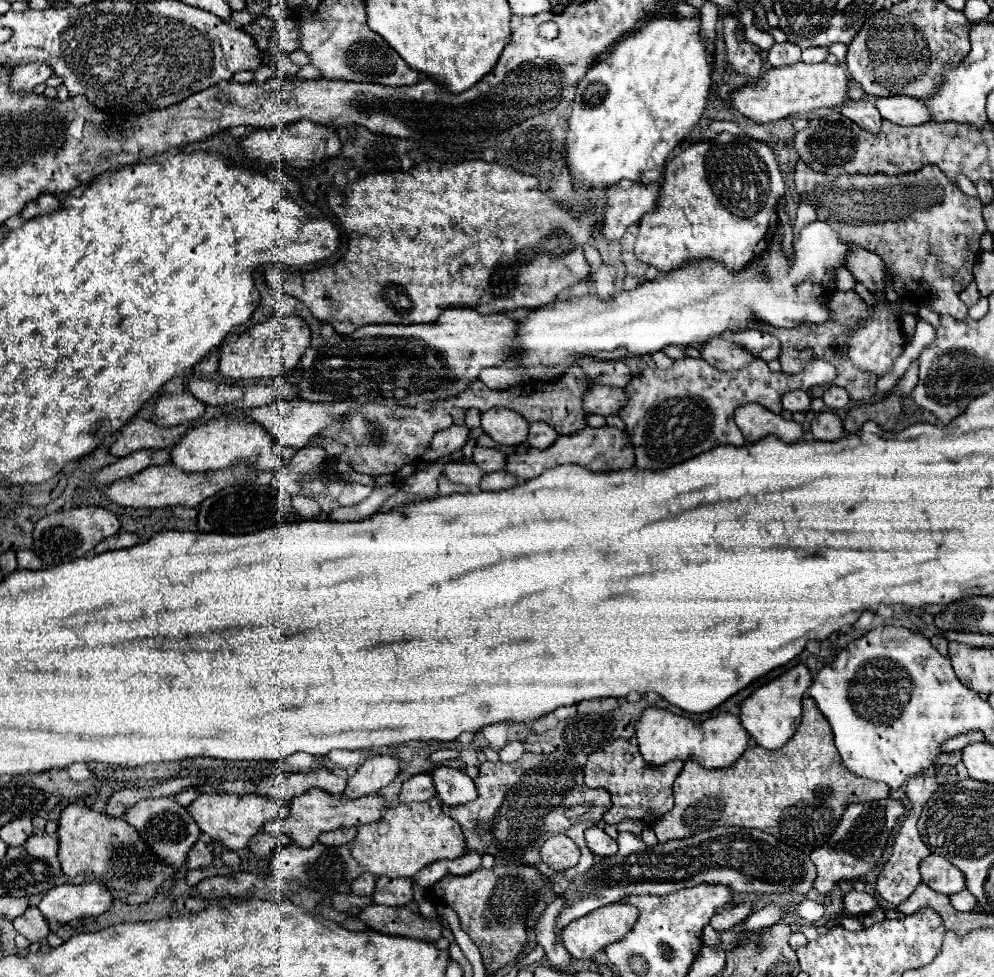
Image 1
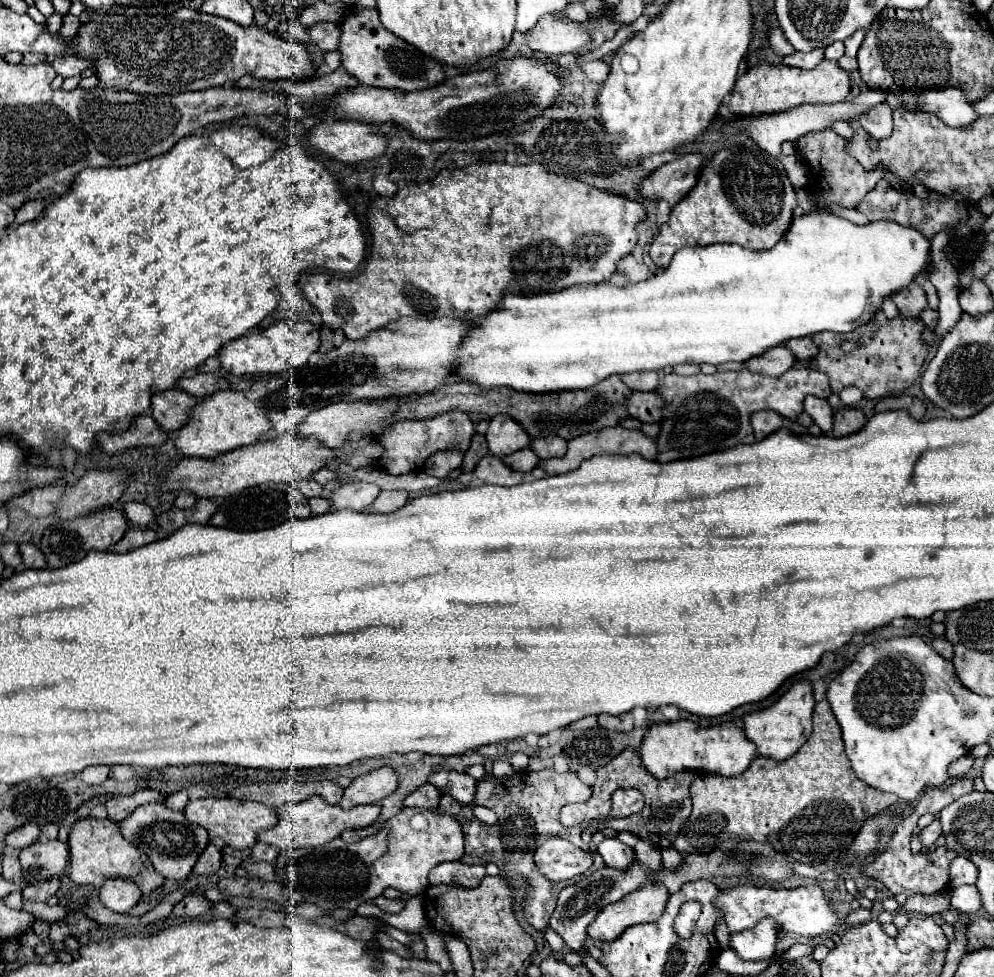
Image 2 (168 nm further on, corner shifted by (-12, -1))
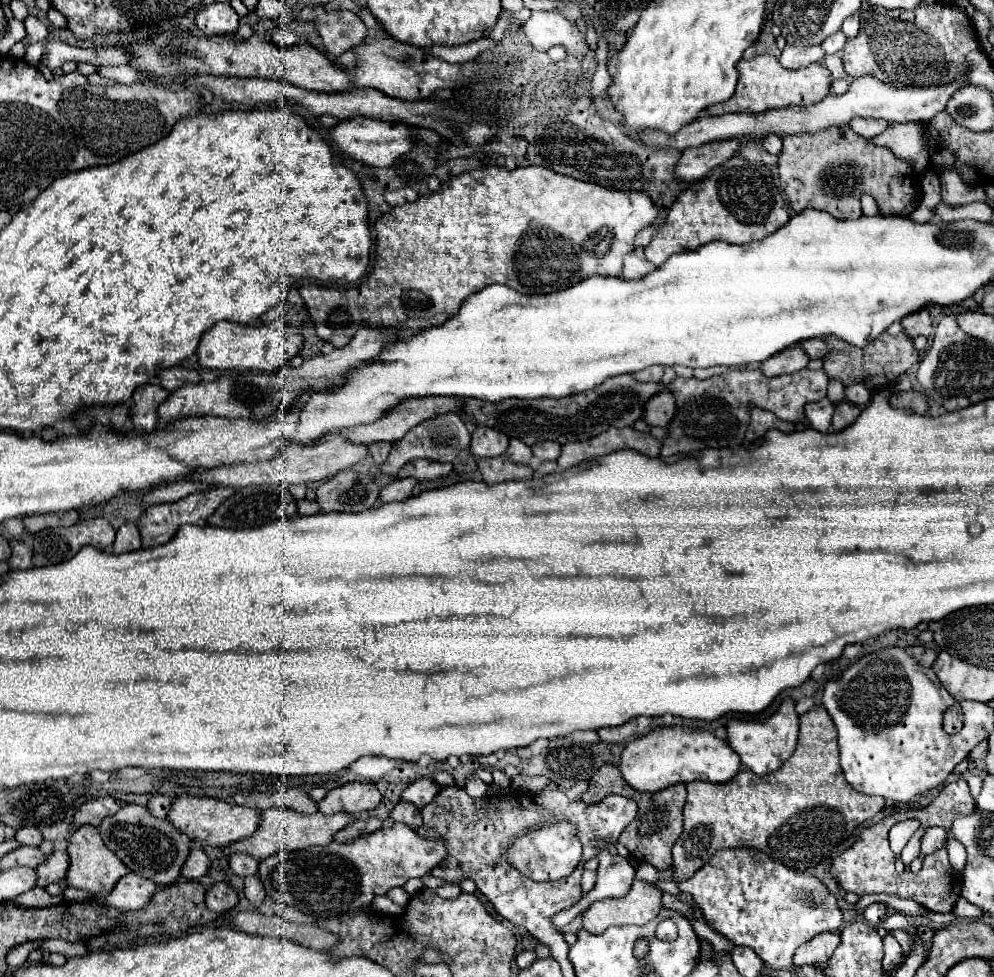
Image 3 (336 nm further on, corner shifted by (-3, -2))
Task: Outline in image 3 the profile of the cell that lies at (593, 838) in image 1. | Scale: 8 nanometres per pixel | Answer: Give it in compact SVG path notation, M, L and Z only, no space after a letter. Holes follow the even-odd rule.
M602 850L598 854L598 876L594 888L574 906L574 914L584 912L592 902L604 900L604 898L622 898L632 882L634 882L634 868L630 862L622 856L612 856L608 850Z

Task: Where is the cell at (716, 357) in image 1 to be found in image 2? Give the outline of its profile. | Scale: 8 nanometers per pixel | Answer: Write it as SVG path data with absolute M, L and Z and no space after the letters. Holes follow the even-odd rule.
M775 347L769 353L763 353L763 357L755 357L755 361L745 361L745 367L751 373L759 373L759 375L771 375L771 377L779 377L783 375L787 369L791 369L791 365L795 363L795 355L787 349L787 347Z

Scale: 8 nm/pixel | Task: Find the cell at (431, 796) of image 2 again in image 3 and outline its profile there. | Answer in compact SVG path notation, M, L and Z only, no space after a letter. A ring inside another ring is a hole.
M398 802L394 806L394 810L390 812L390 818L396 822L402 822L414 830L418 830L422 826L422 816L420 816L420 810L414 806L414 804L408 804L408 802Z

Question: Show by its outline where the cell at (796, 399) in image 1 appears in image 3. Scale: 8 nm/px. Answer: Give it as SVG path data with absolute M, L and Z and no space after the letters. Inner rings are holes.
M822 398L822 400L806 406L806 418L808 418L810 426L818 432L828 432L830 430L832 414L834 414L834 404L828 398Z

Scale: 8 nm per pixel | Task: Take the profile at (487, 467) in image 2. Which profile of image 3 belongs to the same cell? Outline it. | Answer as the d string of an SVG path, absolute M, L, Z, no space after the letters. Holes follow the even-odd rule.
M506 456L482 458L478 462L478 470L486 484L498 484L498 482L508 482L508 480L526 480L526 478L532 478L532 474L534 474L534 470L530 466L518 466L516 462L510 462Z

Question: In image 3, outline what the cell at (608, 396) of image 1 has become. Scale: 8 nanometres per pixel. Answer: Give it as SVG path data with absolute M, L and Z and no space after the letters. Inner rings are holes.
M662 390L660 394L656 394L646 404L644 420L650 426L662 426L662 428L666 428L672 422L674 414L676 414L676 400L674 400L672 392L670 390Z

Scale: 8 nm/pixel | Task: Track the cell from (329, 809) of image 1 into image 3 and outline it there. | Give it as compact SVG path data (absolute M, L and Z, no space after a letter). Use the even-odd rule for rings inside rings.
M270 808L270 810L264 810L260 814L260 824L258 824L258 830L254 832L254 836L232 842L228 848L222 848L222 850L224 850L224 854L244 852L244 854L250 854L258 860L264 860L264 858L268 858L272 854L278 854L278 852L302 850L302 848L314 846L314 844L330 844L334 834L338 830L342 830L352 820L356 820L356 816L344 814L344 812L342 814L332 814L332 816L324 816L322 812L316 812L312 816L304 816L304 814L288 812L288 810L282 810L282 808Z

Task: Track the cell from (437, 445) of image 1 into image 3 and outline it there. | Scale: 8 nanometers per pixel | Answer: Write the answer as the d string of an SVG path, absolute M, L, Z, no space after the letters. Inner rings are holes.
M414 460L414 462L408 462L398 478L416 478L416 480L434 480L434 478L440 478L440 476L446 476L448 472L452 470L452 464L448 462L430 462L430 460Z

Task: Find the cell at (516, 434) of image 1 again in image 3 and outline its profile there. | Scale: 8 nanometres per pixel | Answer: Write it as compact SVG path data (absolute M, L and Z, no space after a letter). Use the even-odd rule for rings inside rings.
M478 426L472 432L472 442L470 442L470 450L474 456L486 458L486 456L502 456L508 448L508 436L488 428L488 426Z

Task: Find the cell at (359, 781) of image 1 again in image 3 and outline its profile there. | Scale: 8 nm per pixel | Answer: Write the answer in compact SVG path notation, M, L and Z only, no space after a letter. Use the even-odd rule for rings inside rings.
M350 782L340 788L330 790L320 802L318 810L322 814L336 814L336 812L348 812L348 814L362 814L368 810L374 810L382 802L382 794L378 788L370 782Z

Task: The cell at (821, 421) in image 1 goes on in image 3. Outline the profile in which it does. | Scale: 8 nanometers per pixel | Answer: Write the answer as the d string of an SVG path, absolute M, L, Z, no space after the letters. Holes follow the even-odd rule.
M838 402L836 404L836 412L834 412L834 418L832 418L832 430L834 432L840 432L844 430L846 426L850 426L860 414L860 408L850 404L850 402Z

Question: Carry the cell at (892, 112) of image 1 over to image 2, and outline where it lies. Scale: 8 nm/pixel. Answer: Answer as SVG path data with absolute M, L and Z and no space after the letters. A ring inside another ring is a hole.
M953 87L923 93L917 99L905 101L901 109L913 113L933 113L945 125L955 125L955 127L969 125L977 119L977 115L971 109L971 103L965 99L965 95L959 89Z

